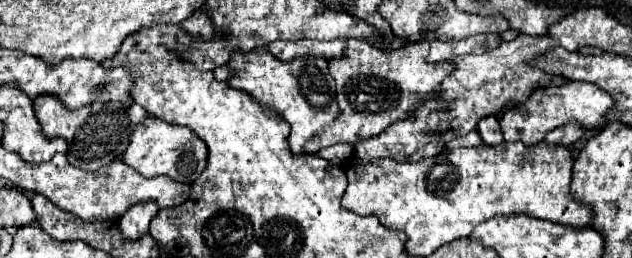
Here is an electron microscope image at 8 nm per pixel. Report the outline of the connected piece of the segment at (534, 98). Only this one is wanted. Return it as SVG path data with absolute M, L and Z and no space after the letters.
M569 82L559 88L549 86L545 90L535 90L527 102L509 108L501 118L501 132L507 142L521 140L525 146L533 146L539 144L549 130L567 122L577 122L585 130L599 130L609 122L607 110L613 110L613 106L613 98L605 90L599 90L595 84L589 82Z

